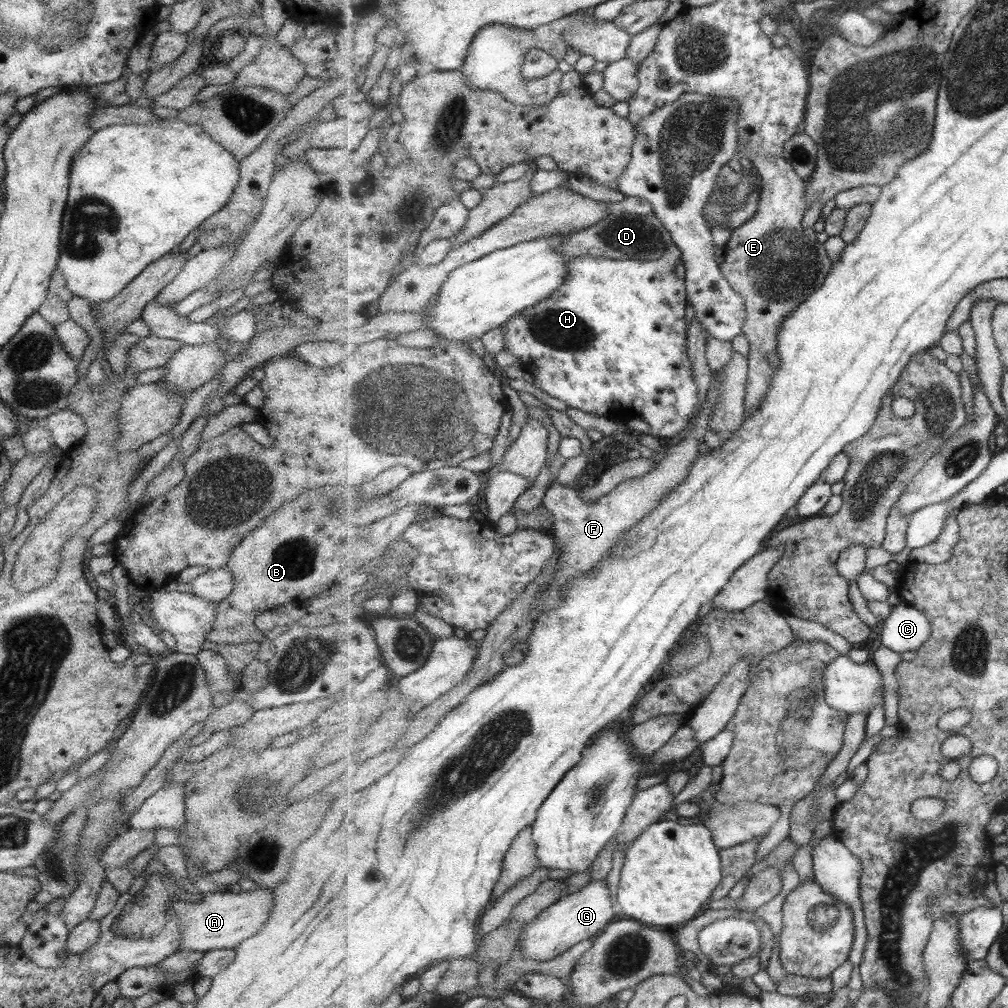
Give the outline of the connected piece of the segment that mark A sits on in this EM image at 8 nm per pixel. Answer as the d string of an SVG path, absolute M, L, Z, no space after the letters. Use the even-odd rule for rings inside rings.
M260 887L260 890L240 894L232 894L230 891L224 894L206 893L198 903L176 899L172 905L182 922L177 952L190 950L206 954L220 948L235 949L240 942L258 933L268 921L274 905L273 890Z

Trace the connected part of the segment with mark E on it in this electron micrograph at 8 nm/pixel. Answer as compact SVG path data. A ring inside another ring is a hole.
M758 153L752 157L751 167L766 180L760 210L750 222L732 232L726 245L726 260L722 262L724 274L748 302L748 320L743 331L752 344L747 415L763 404L774 384L772 378L776 379L777 369L770 366L766 357L778 353L783 323L824 286L835 265L828 256L824 237L802 224L810 208L809 182L785 156Z

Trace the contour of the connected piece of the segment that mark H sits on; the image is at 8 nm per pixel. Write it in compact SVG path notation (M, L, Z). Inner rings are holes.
M672 243L668 251L664 251L662 255L654 258L616 260L594 255L570 258L568 270L572 270L572 273L568 275L568 281L560 287L559 292L554 293L552 297L540 302L540 304L512 317L509 325L506 326L507 352L517 356L519 362L530 370L537 388L556 399L561 399L568 404L569 408L578 408L586 413L604 415L608 418L627 419L628 417L640 416L651 426L649 433L652 433L653 436L664 441L678 436L684 431L684 427L688 427L694 421L694 417L698 416L696 412L700 405L698 382L696 382L693 372L693 361L689 356L688 348L690 328L688 322L686 322L689 302L688 280L680 278L678 273L678 263L682 258L683 250L676 243Z

